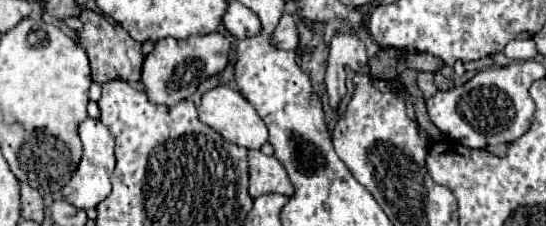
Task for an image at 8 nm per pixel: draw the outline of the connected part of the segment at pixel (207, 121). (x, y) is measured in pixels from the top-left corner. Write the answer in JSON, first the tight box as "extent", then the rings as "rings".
{"extent":[198,85,268,149],"rings":[[[218,85],[218,87],[210,89],[208,93],[204,93],[198,103],[198,115],[204,125],[216,129],[216,133],[220,133],[226,141],[236,143],[240,147],[260,149],[262,143],[268,141],[268,129],[266,129],[264,121],[258,117],[256,109],[236,89]]]}

